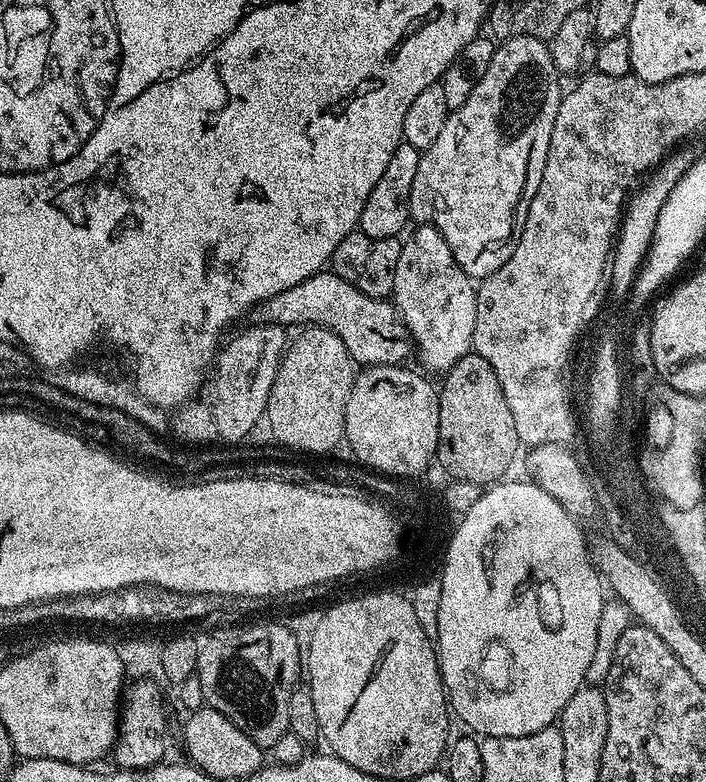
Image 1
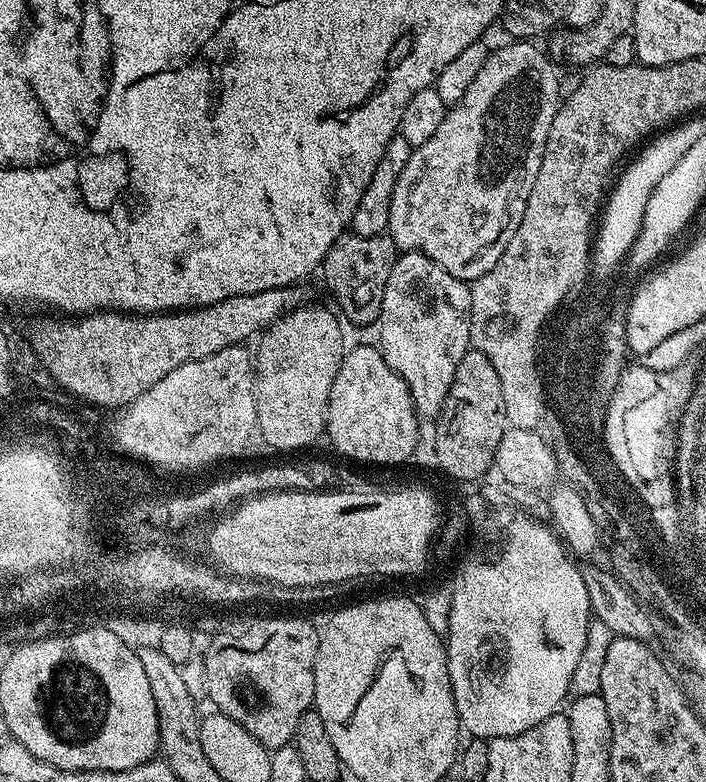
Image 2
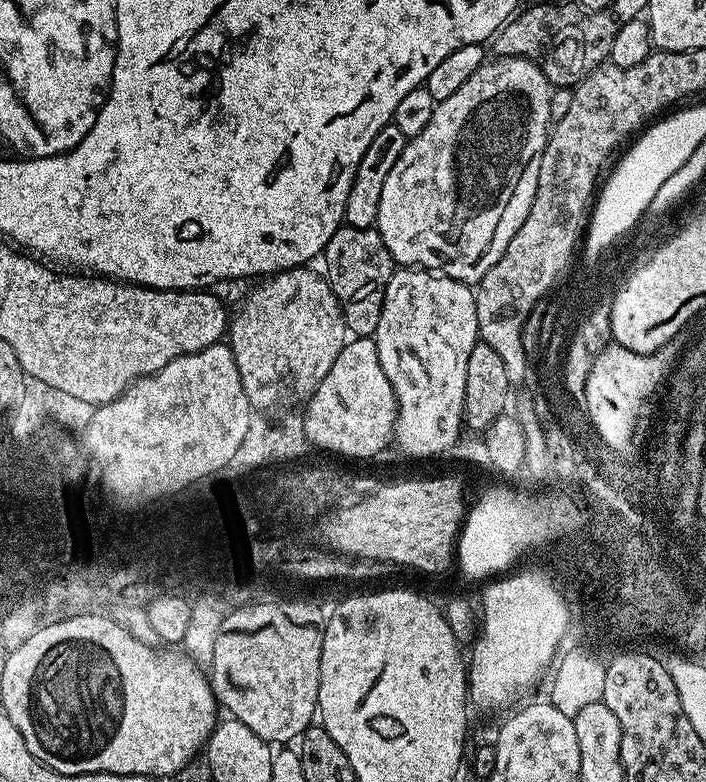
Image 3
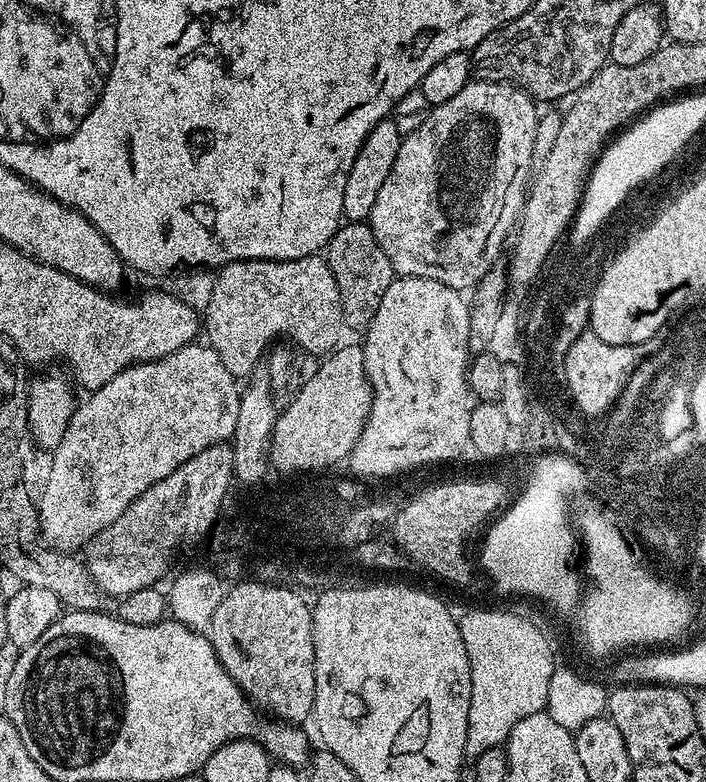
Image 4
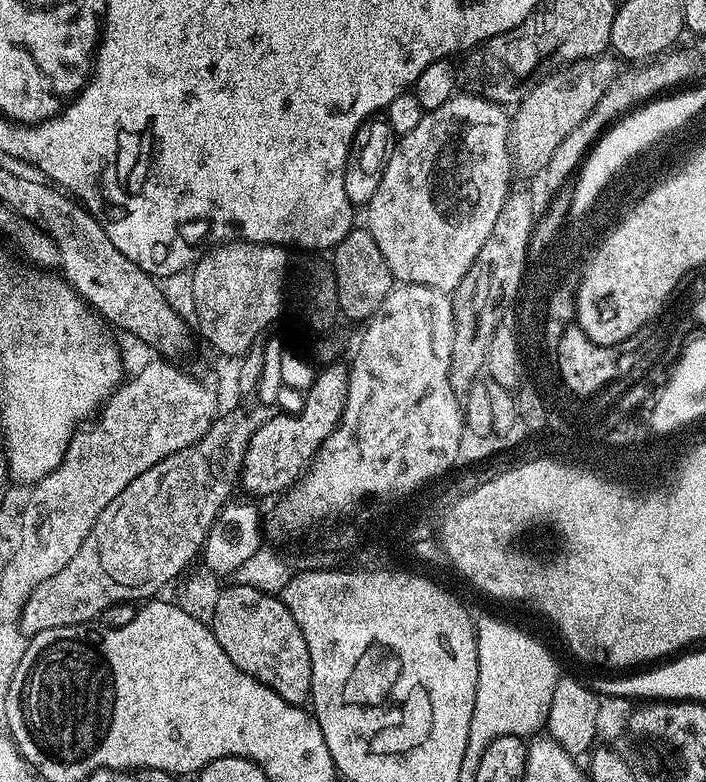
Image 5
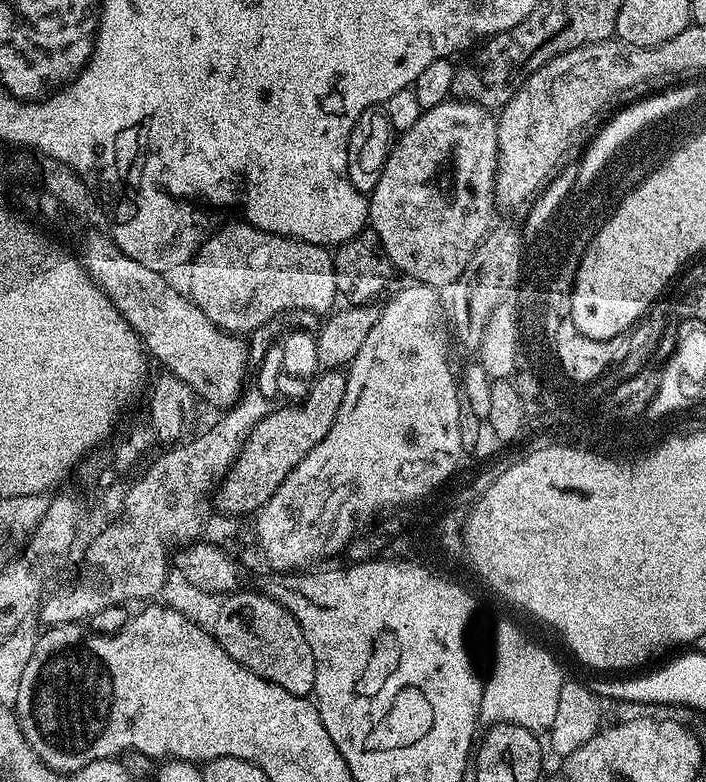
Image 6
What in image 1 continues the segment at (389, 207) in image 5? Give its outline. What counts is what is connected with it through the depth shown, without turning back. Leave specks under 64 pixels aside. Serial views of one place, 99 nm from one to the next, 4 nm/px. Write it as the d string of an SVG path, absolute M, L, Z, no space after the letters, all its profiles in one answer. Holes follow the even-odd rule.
M533 36L510 37L497 47L494 58L490 58L490 66L486 66L486 74L482 74L482 78L478 78L478 86L474 86L470 98L466 98L466 102L462 102L462 106L449 111L446 126L442 126L442 134L438 134L434 146L423 149L420 153L418 170L414 170L414 182L410 186L409 217L420 224L431 224L433 228L440 231L446 246L450 248L458 266L462 266L462 270L467 276L483 278L494 274L494 270L498 270L498 266L502 266L502 262L506 262L512 257L514 246L518 246L518 238L522 238L522 230L528 217L528 207L538 190L538 182L542 182L542 170L546 170L546 154L550 150L550 130L554 130L554 118L558 118L558 106L562 95L560 80L562 80L561 73L557 72L545 41Z

